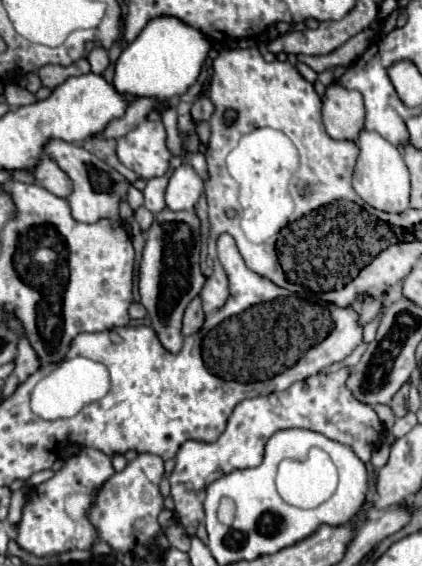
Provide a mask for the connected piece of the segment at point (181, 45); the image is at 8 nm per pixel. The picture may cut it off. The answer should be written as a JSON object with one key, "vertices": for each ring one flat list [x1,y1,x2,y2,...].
{"vertices":[[158,16,150,20,140,36,122,50,114,66,114,88,116,92,134,98,154,96,158,102,182,96,196,82,208,50,210,40,206,40,202,32,182,24,176,16]]}

